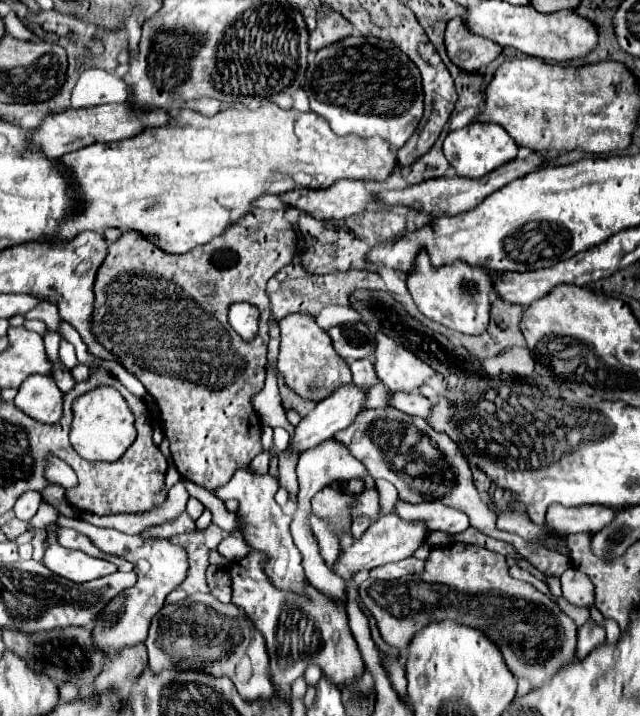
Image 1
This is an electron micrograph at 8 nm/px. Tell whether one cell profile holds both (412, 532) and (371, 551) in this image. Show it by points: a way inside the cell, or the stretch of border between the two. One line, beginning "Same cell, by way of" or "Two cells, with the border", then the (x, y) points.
Same cell, by way of (391, 540)

